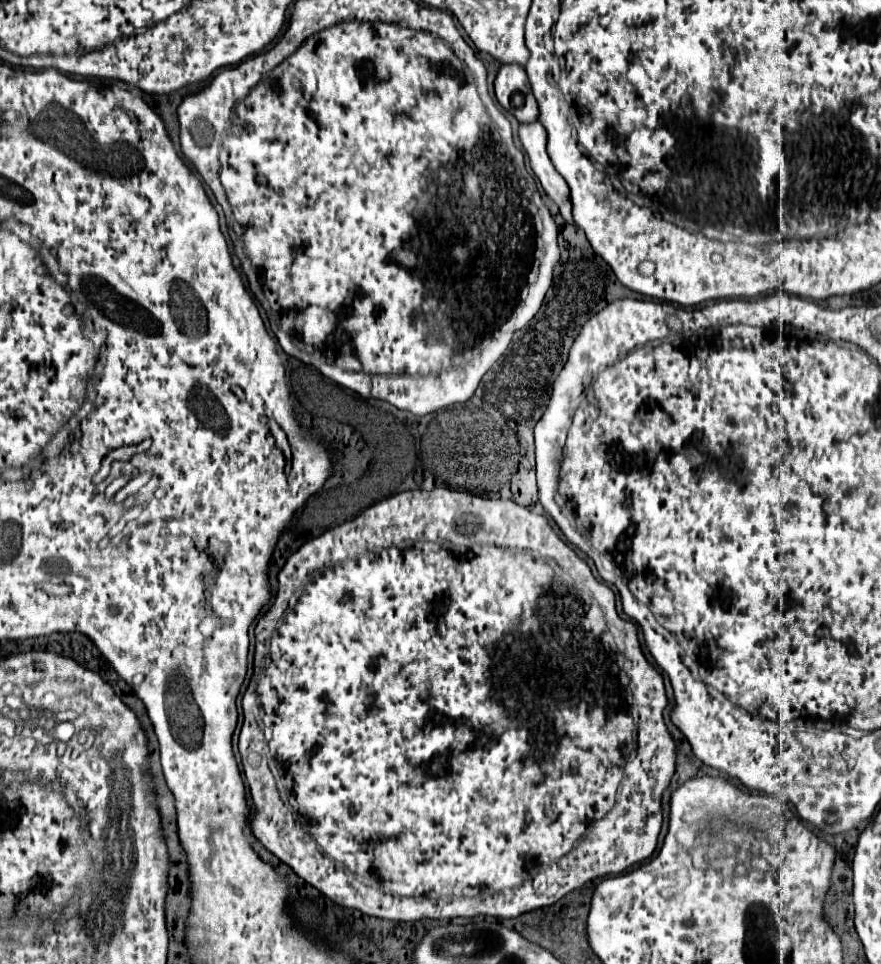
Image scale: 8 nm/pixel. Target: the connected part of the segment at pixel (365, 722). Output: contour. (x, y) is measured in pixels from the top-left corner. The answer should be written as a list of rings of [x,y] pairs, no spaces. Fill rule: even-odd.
[[[435,487],[435,488],[434,488],[434,489],[433,489],[433,491],[426,491],[426,490],[424,490],[424,489],[415,489],[415,490],[413,490],[413,491],[411,491],[411,490],[409,490],[409,491],[403,491],[403,493],[397,493],[397,495],[393,495],[393,497],[389,497],[389,499],[383,499],[383,501],[379,501],[379,503],[375,503],[375,505],[371,505],[371,507],[367,507],[367,509],[365,509],[365,511],[363,511],[363,513],[361,513],[361,515],[359,515],[359,517],[355,517],[355,519],[353,519],[353,521],[345,521],[345,523],[341,523],[341,525],[337,525],[337,527],[333,527],[333,529],[329,529],[329,531],[325,531],[325,533],[323,533],[323,535],[319,535],[319,537],[317,537],[317,539],[311,539],[311,541],[307,541],[307,543],[305,543],[305,545],[303,545],[303,547],[301,547],[301,549],[299,549],[299,551],[297,551],[297,553],[293,553],[293,555],[291,555],[291,557],[289,557],[289,559],[287,559],[287,563],[285,563],[285,567],[283,567],[283,569],[281,569],[281,571],[279,571],[279,575],[277,575],[277,595],[275,595],[275,601],[273,601],[273,605],[271,605],[271,607],[269,607],[269,609],[267,609],[267,611],[265,611],[265,613],[263,613],[263,615],[261,615],[261,619],[259,619],[259,621],[257,621],[257,627],[255,627],[255,637],[257,637],[257,649],[255,649],[255,673],[257,673],[257,681],[255,681],[255,707],[257,707],[257,709],[245,709],[245,711],[247,711],[247,713],[245,713],[245,721],[243,721],[243,729],[241,729],[241,732],[240,732],[240,735],[239,735],[239,753],[241,753],[241,763],[243,763],[243,771],[245,771],[245,777],[247,777],[247,783],[249,783],[249,789],[251,789],[251,799],[253,799],[253,805],[255,805],[255,813],[253,813],[253,815],[251,815],[251,831],[253,831],[253,835],[255,835],[255,837],[257,837],[257,839],[259,839],[259,841],[261,841],[261,843],[263,843],[263,845],[265,845],[265,847],[267,847],[267,849],[269,849],[269,851],[271,851],[271,853],[273,853],[273,855],[275,855],[275,857],[279,857],[279,859],[281,859],[281,861],[283,861],[283,863],[285,863],[285,865],[289,865],[289,867],[291,867],[291,869],[293,869],[293,871],[295,871],[295,873],[297,873],[297,875],[299,875],[299,877],[301,877],[301,879],[305,879],[305,881],[307,881],[307,883],[309,883],[309,885],[313,885],[313,887],[315,887],[315,889],[319,889],[319,891],[321,891],[321,893],[323,893],[323,895],[327,895],[327,897],[329,897],[329,899],[331,899],[331,901],[335,901],[335,903],[337,903],[337,905],[341,905],[341,907],[347,907],[347,909],[357,909],[357,911],[361,911],[361,913],[365,913],[365,915],[371,915],[371,917],[379,917],[379,919],[389,919],[389,921],[419,921],[419,919],[453,919],[453,917],[477,917],[477,915],[491,915],[491,917],[507,917],[507,919],[509,919],[509,917],[519,917],[519,915],[523,915],[523,913],[527,913],[527,911],[533,911],[533,909],[541,909],[541,907],[547,907],[547,905],[553,905],[553,903],[555,903],[555,901],[559,901],[559,899],[563,899],[563,897],[565,897],[565,895],[567,895],[567,893],[571,893],[571,891],[573,891],[573,889],[579,889],[579,887],[583,887],[583,885],[585,885],[585,883],[587,883],[587,881],[591,881],[591,879],[597,879],[597,877],[605,877],[605,875],[611,875],[611,873],[625,873],[625,871],[627,871],[627,869],[631,869],[631,867],[635,867],[635,865],[639,865],[639,863],[643,863],[643,861],[647,861],[647,859],[649,859],[649,857],[651,857],[651,855],[653,855],[653,851],[655,851],[655,845],[657,845],[657,837],[659,837],[659,833],[661,833],[661,828],[662,828],[662,825],[663,825],[663,819],[661,819],[661,817],[663,817],[663,809],[661,809],[661,799],[663,799],[663,791],[665,791],[665,789],[667,789],[667,787],[669,787],[669,783],[671,783],[671,777],[673,777],[673,773],[675,773],[675,763],[677,763],[677,755],[675,755],[675,753],[677,753],[677,747],[675,747],[675,741],[673,741],[673,737],[671,737],[671,733],[669,733],[669,731],[667,731],[667,725],[665,725],[665,721],[663,721],[663,711],[665,711],[665,707],[667,707],[667,705],[669,705],[669,701],[667,701],[667,695],[665,695],[665,687],[663,687],[663,679],[661,679],[661,675],[659,675],[659,673],[657,673],[657,671],[655,671],[655,669],[653,669],[653,667],[651,667],[651,665],[649,665],[649,663],[647,663],[647,659],[645,659],[645,657],[643,657],[643,653],[641,653],[641,647],[639,647],[639,641],[637,641],[637,629],[635,629],[635,625],[633,625],[633,623],[631,623],[631,620],[625,620],[625,619],[621,619],[621,617],[619,617],[619,615],[618,615],[618,613],[617,613],[617,609],[616,609],[616,600],[615,600],[615,595],[613,595],[613,591],[611,591],[611,589],[609,589],[609,587],[608,587],[608,586],[607,586],[607,585],[605,585],[605,583],[604,583],[604,582],[603,582],[603,583],[600,583],[600,582],[599,582],[599,581],[598,581],[598,580],[597,580],[597,579],[596,579],[596,578],[595,578],[595,577],[594,577],[594,576],[593,576],[593,575],[591,575],[591,569],[589,569],[589,565],[587,565],[587,563],[583,563],[583,561],[581,561],[581,559],[579,559],[579,557],[577,557],[577,553],[575,553],[575,551],[573,551],[573,549],[571,549],[571,547],[569,547],[569,545],[567,545],[567,543],[565,543],[565,541],[564,541],[564,540],[563,540],[563,539],[561,539],[561,537],[560,537],[560,535],[559,535],[559,534],[558,534],[558,532],[557,532],[557,531],[556,531],[556,530],[555,530],[555,529],[554,529],[554,528],[553,528],[553,527],[551,527],[551,525],[549,525],[549,521],[547,521],[547,519],[545,519],[545,517],[543,517],[543,515],[535,515],[535,513],[531,513],[531,511],[529,511],[529,509],[525,509],[525,507],[519,507],[519,505],[517,505],[517,503],[513,503],[513,501],[503,501],[503,499],[483,499],[483,497],[475,497],[475,495],[469,495],[469,493],[467,493],[467,492],[466,492],[466,491],[455,491],[455,490],[451,490],[451,489],[447,489],[447,487]],[[475,629],[477,629],[477,643],[479,643],[479,645],[481,645],[481,647],[483,647],[483,649],[485,649],[485,651],[475,651]],[[635,731],[637,731],[637,753],[633,753],[633,751],[635,751],[635,749],[633,749],[633,733],[635,733]],[[605,815],[607,815],[607,816],[606,816],[606,818],[607,818],[607,820],[608,820],[608,821],[610,821],[610,820],[611,820],[611,822],[609,822],[609,823],[606,823],[606,845],[599,845],[599,851],[597,851],[597,853],[593,853],[593,854],[592,854],[592,852],[589,852],[589,851],[591,851],[591,847],[589,847],[589,846],[587,846],[587,845],[585,845],[585,843],[583,843],[583,841],[585,841],[585,839],[587,839],[587,835],[585,835],[585,831],[587,831],[587,827],[589,827],[589,825],[595,825],[595,821],[601,821],[601,819],[603,819],[603,817],[605,817]]]

